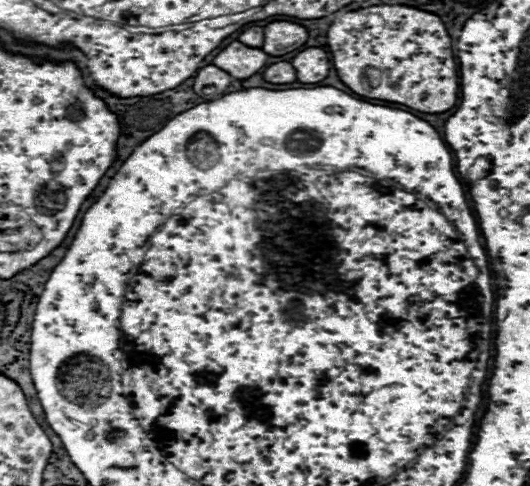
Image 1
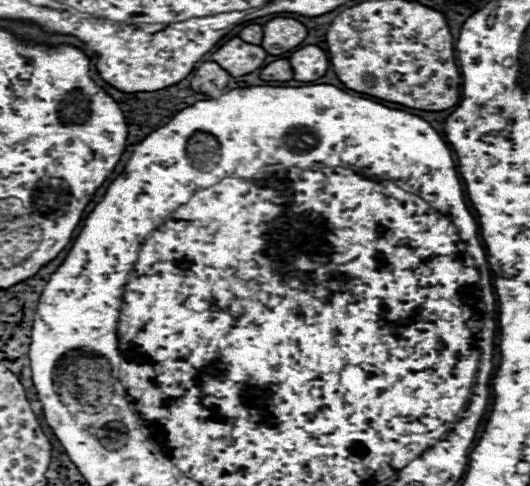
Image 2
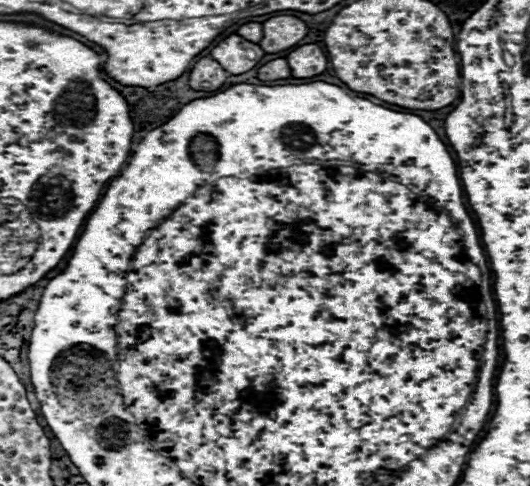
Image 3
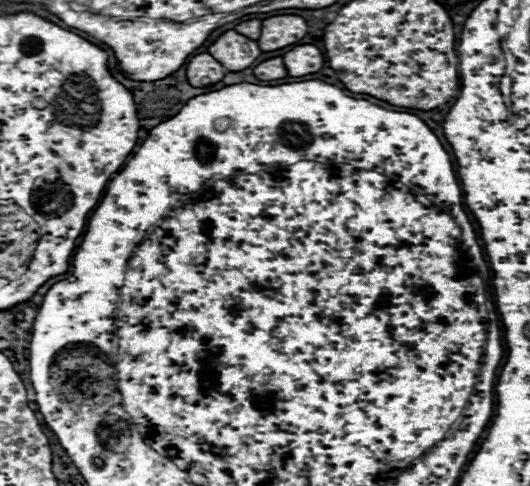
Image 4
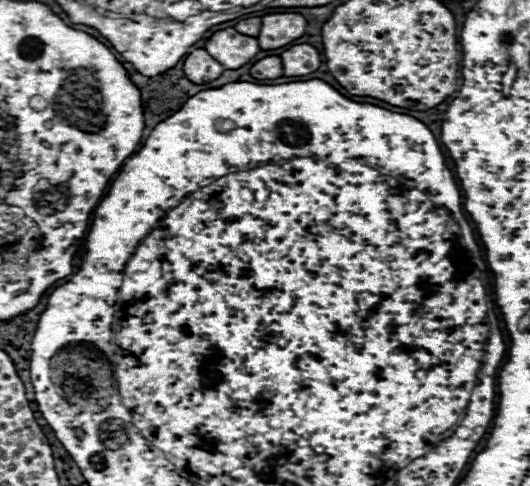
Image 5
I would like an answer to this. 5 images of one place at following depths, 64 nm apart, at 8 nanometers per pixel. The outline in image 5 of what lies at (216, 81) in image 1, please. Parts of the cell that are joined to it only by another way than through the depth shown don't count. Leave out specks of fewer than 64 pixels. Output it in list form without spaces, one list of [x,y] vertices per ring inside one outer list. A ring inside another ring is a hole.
[[[196,48],[186,56],[184,72],[190,82],[206,84],[220,78],[224,72],[224,66],[218,60],[214,60],[204,48]]]

